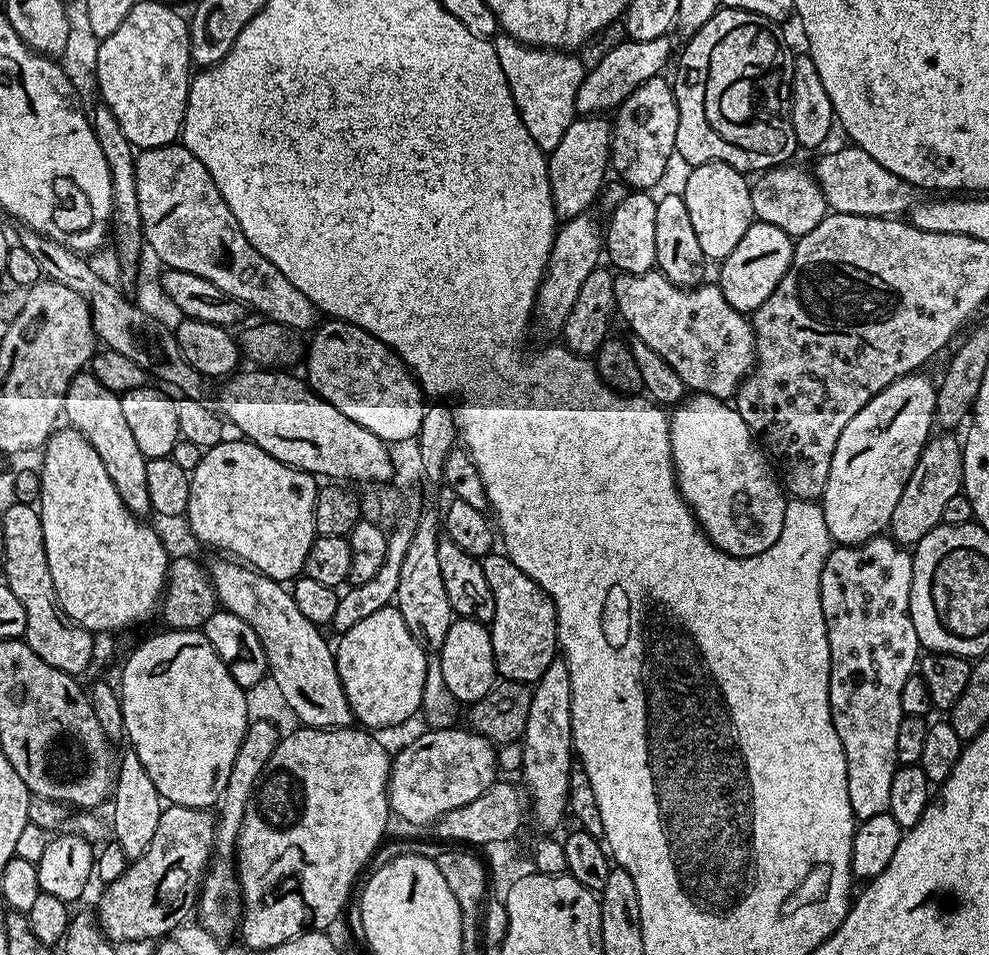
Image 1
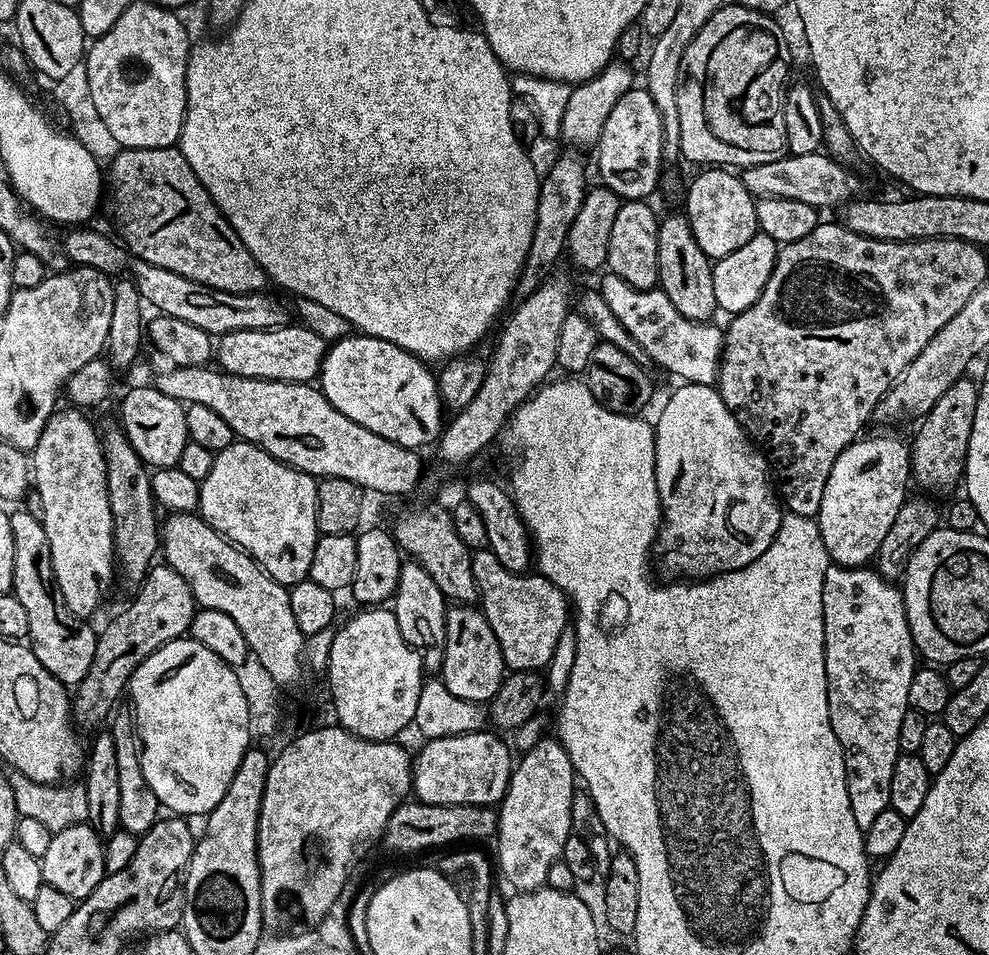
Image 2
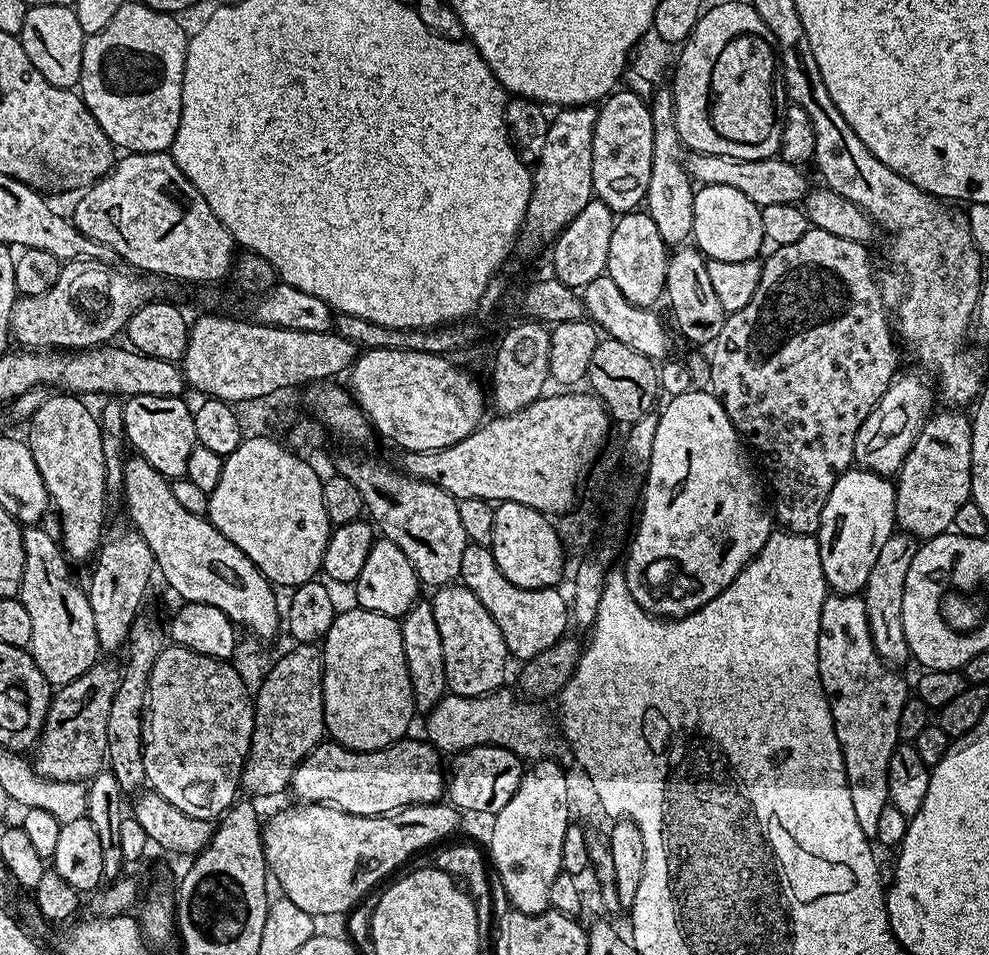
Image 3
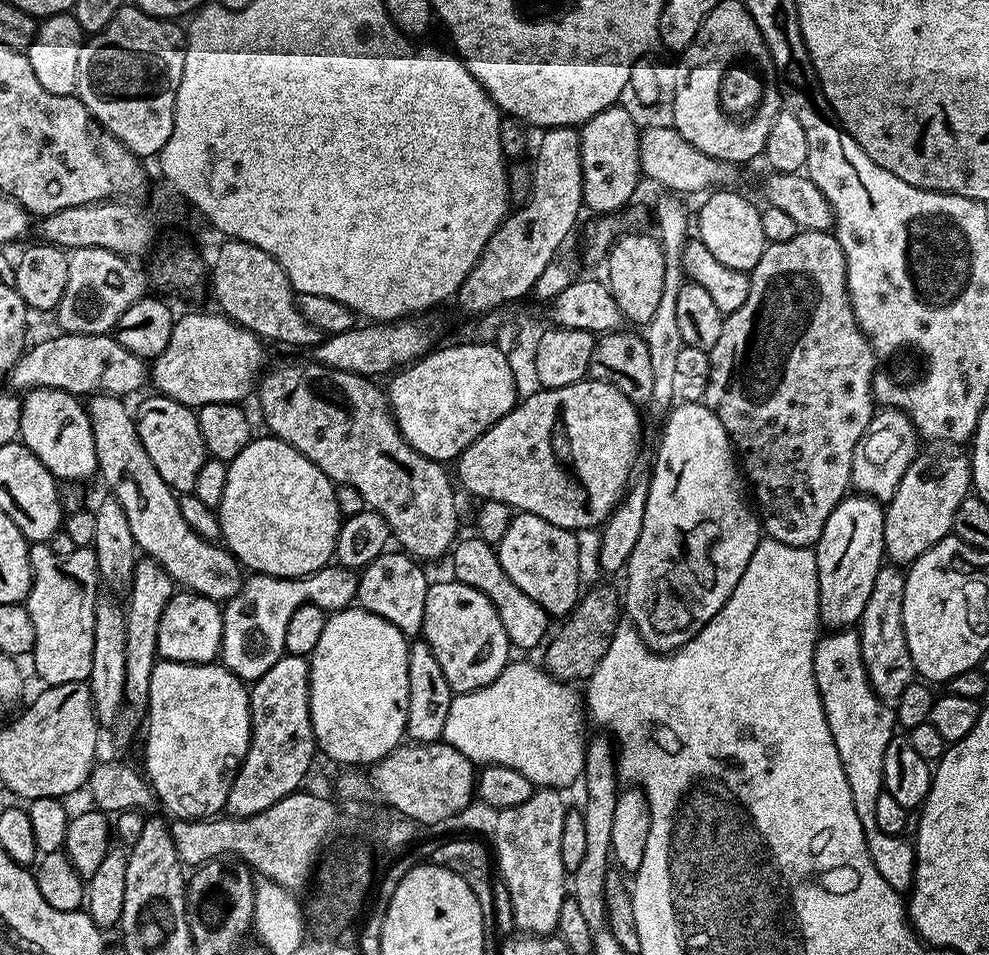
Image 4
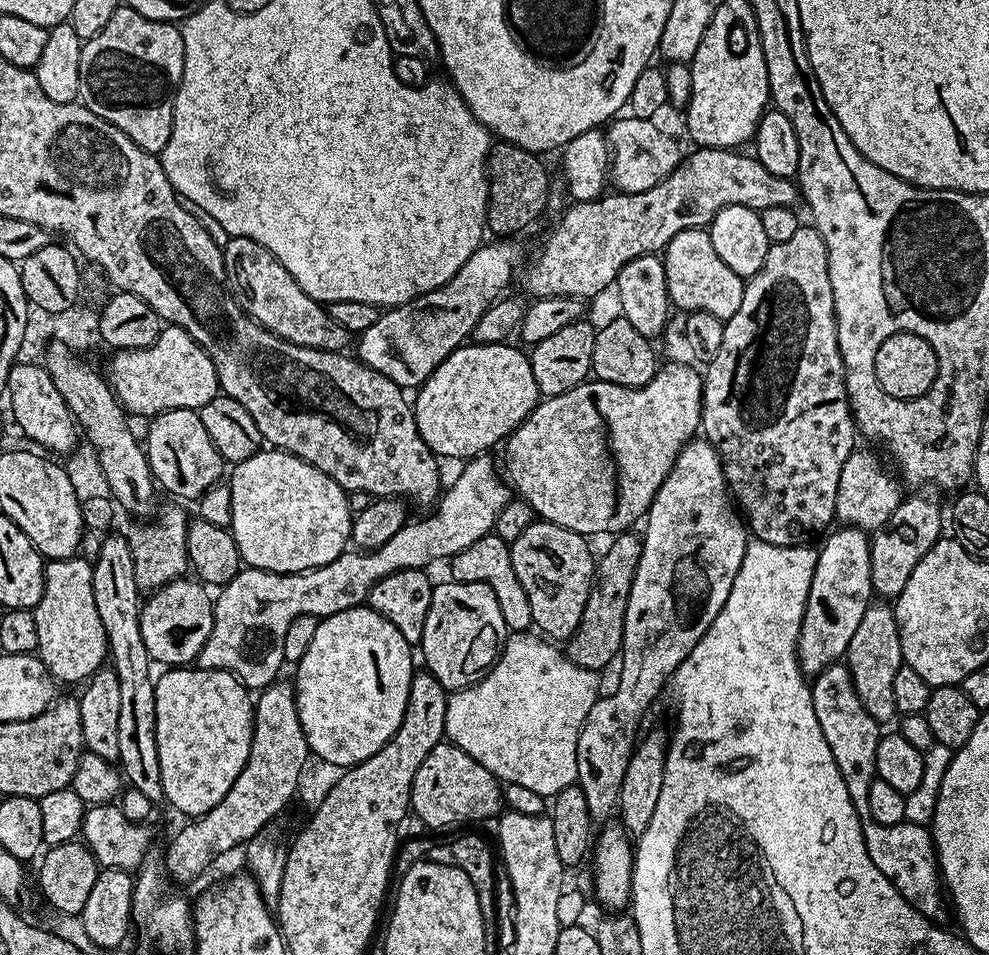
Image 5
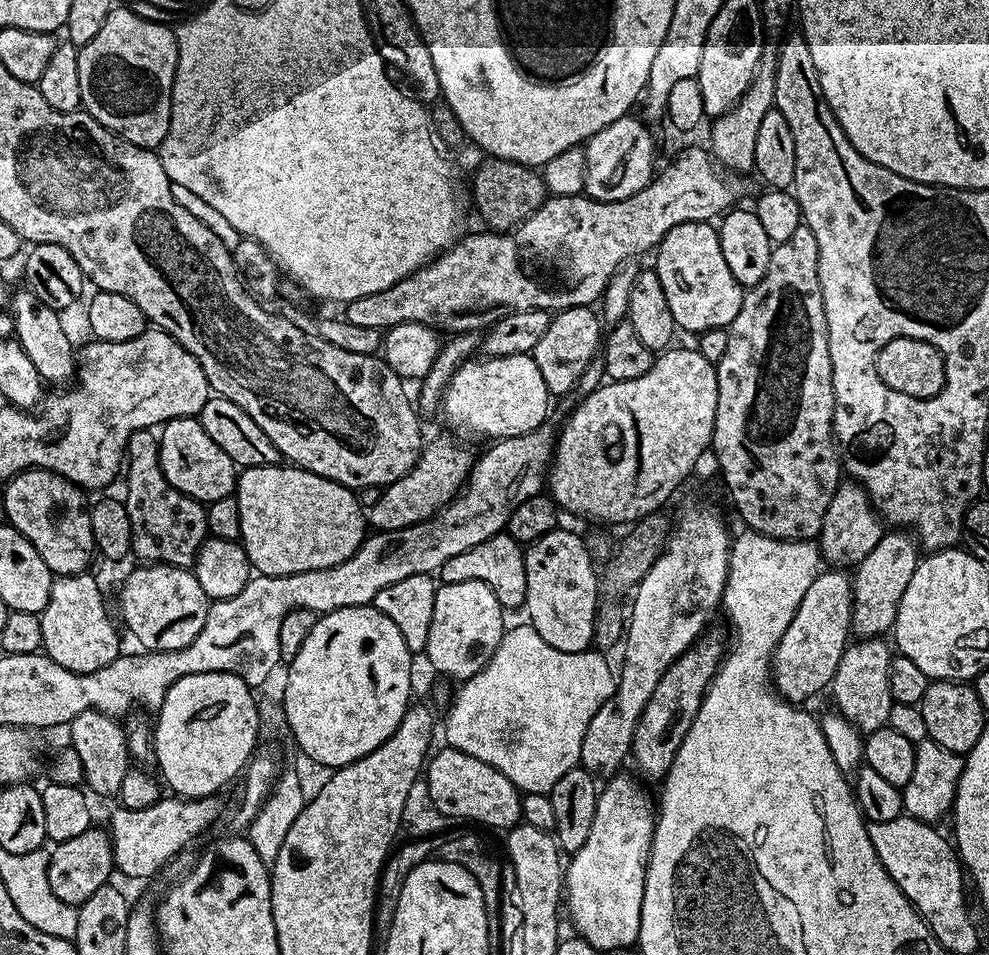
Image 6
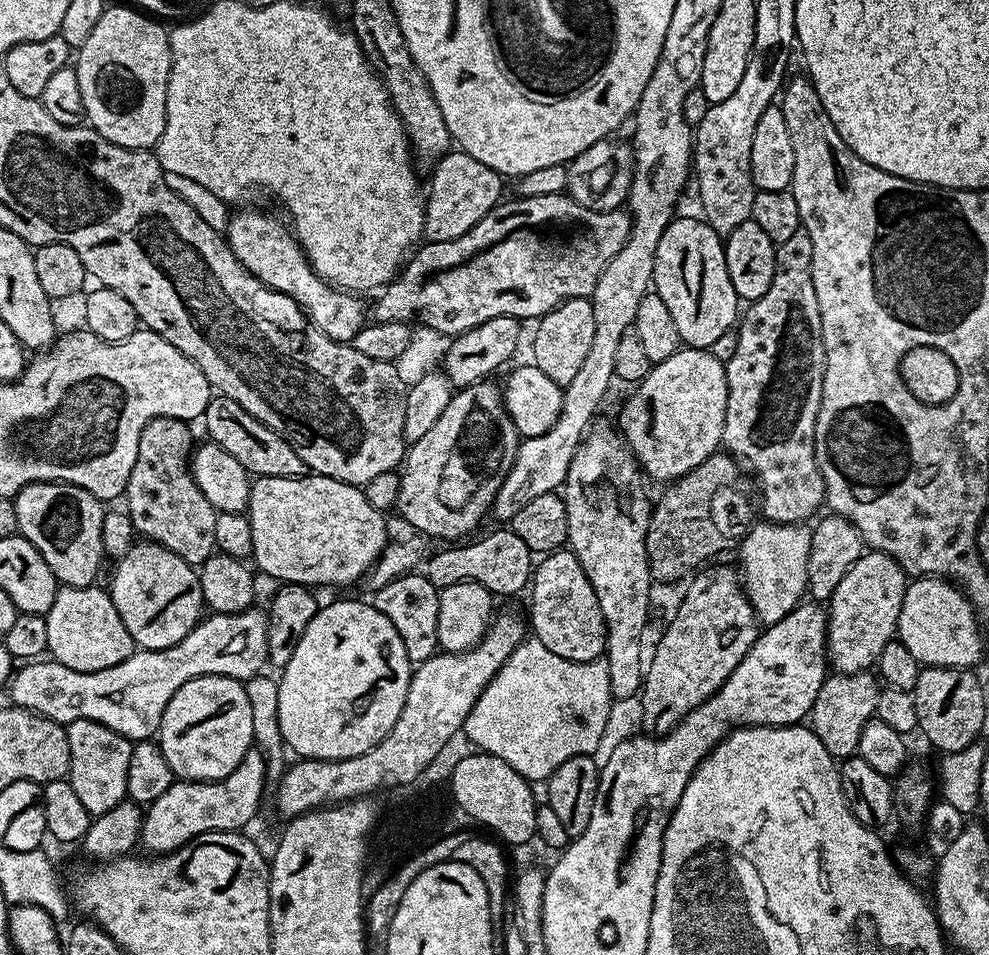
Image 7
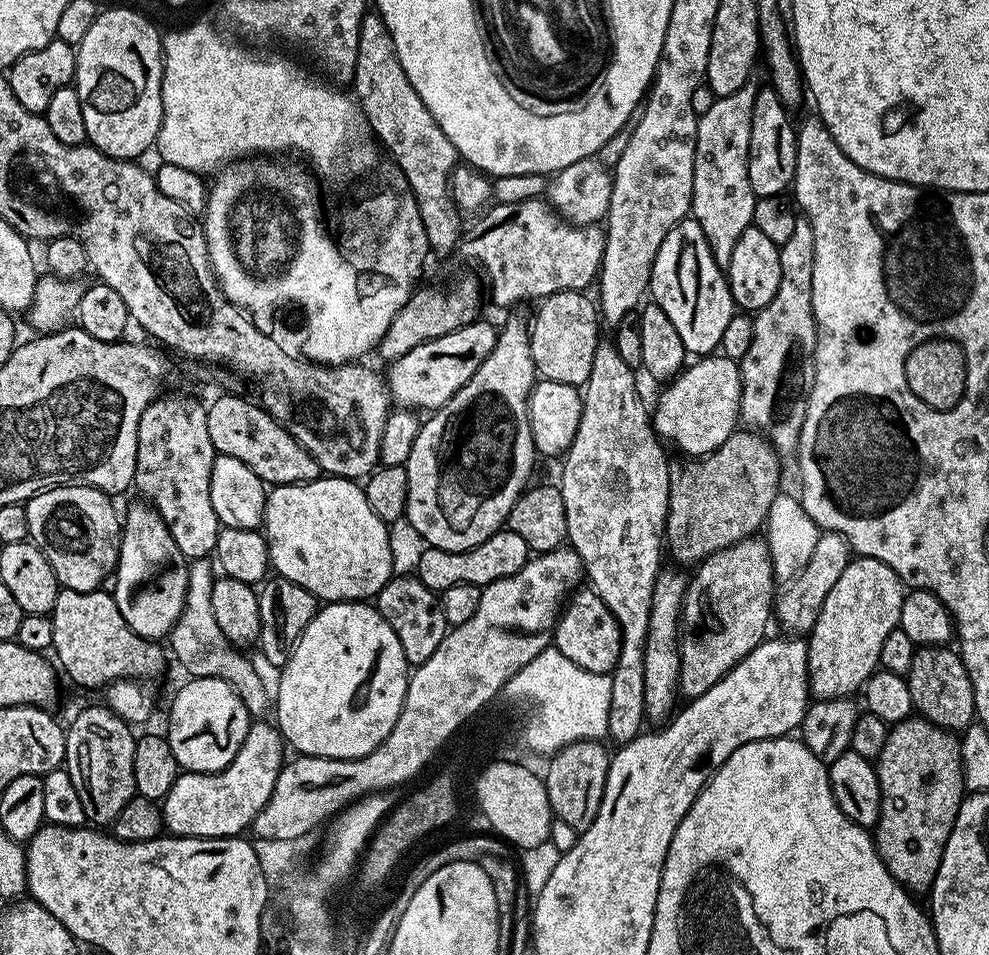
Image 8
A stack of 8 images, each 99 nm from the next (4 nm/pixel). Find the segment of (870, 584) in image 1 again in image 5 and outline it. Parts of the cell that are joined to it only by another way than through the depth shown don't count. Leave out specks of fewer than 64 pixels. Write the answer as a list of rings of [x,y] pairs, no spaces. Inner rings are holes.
[[[837,662],[822,670],[811,681],[812,697],[814,698],[814,715],[818,717],[818,726],[822,726],[822,734],[830,745],[830,754],[838,762],[838,770],[842,770],[842,782],[846,782],[846,790],[850,790],[850,802],[854,802],[854,810],[860,819],[862,834],[866,842],[866,850],[870,854],[870,862],[890,878],[890,882],[918,910],[926,919],[933,922],[943,921],[944,908],[946,912],[946,889],[940,878],[940,863],[936,860],[936,844],[932,840],[932,833],[922,825],[895,824],[894,826],[882,826],[874,822],[874,814],[870,814],[870,786],[877,780],[876,755],[878,754],[878,742],[882,735],[881,725],[869,714],[866,706],[858,698],[858,690],[854,690],[852,675],[847,663]]]

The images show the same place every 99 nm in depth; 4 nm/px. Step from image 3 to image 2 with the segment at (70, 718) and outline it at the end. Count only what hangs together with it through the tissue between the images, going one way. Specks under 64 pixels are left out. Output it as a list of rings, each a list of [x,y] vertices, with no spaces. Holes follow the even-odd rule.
[[[166,562],[153,563],[133,596],[136,597],[129,602],[125,612],[118,613],[104,629],[99,629],[94,662],[80,683],[75,685],[71,697],[72,719],[81,729],[99,729],[99,724],[113,715],[116,699],[125,695],[136,667],[166,642],[187,637],[198,611],[194,594],[190,586],[186,586],[186,578]]]

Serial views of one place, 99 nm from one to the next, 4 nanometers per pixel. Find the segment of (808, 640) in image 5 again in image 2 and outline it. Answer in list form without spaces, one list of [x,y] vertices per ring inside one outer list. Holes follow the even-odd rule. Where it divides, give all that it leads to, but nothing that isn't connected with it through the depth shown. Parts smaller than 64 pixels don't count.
[[[867,436],[853,440],[850,446],[846,446],[846,450],[842,450],[842,454],[838,454],[838,462],[834,462],[834,470],[830,470],[826,491],[822,493],[822,506],[818,517],[822,542],[828,547],[829,561],[841,564],[843,568],[859,568],[875,557],[882,546],[884,532],[890,530],[892,517],[898,514],[902,501],[909,495],[909,445],[900,444],[896,436]]]

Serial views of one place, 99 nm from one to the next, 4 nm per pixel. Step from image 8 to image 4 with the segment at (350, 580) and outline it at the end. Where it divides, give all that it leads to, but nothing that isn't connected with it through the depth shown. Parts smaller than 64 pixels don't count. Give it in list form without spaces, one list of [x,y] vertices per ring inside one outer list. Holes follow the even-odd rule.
[[[264,434],[261,440],[254,438],[242,454],[227,461],[227,466],[226,490],[222,490],[218,509],[220,536],[228,551],[249,573],[303,578],[333,563],[342,515],[336,501],[337,485],[319,466],[271,434]]]

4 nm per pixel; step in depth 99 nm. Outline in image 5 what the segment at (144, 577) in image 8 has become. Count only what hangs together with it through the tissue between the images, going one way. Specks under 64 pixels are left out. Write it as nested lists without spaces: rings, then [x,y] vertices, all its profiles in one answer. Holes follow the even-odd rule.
[[[181,578],[163,584],[141,603],[140,624],[142,640],[149,651],[149,658],[160,666],[188,666],[199,657],[214,622],[213,597],[199,579]]]

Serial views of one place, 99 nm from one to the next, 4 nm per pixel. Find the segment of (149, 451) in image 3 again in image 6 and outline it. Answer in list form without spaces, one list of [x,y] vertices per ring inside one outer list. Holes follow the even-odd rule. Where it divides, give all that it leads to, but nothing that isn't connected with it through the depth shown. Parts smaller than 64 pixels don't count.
[[[183,416],[177,420],[169,420],[159,429],[158,439],[160,465],[170,486],[182,490],[182,494],[205,506],[213,504],[218,498],[226,498],[235,493],[238,466],[226,454],[226,450],[222,450],[222,446],[218,446],[218,442],[214,442],[214,438],[206,434],[199,419]]]

